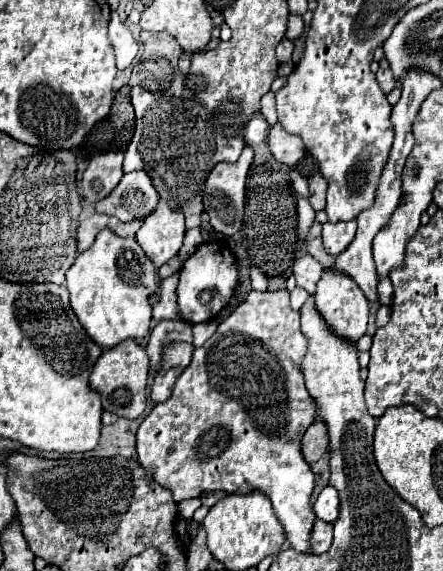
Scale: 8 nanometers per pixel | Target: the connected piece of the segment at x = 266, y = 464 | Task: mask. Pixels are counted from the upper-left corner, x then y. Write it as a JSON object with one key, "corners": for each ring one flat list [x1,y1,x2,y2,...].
{"corners":[[251,291,219,325,215,335,203,347,195,347,193,361,175,381,173,395,165,403,157,403,137,429,139,465,151,473,153,481,169,489,177,503,209,491,249,493,257,489,265,493,273,503,273,511,291,547,309,553,309,531,315,521,309,497,315,487,315,477,301,457,301,437,315,419,315,401,301,373,305,353,307,339,299,329,299,311,289,307,289,291]]}

